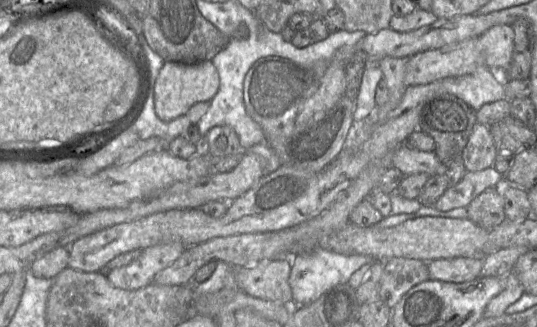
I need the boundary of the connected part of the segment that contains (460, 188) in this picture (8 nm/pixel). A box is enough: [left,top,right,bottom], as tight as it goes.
[433,167,505,211]

